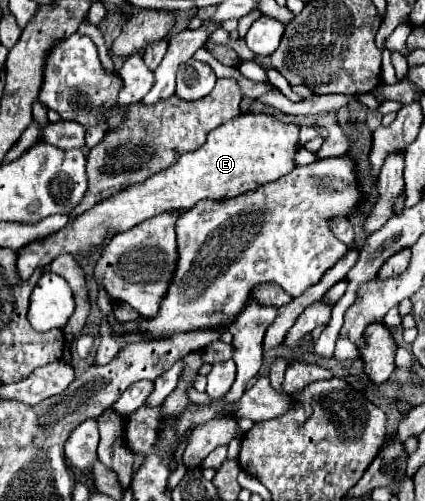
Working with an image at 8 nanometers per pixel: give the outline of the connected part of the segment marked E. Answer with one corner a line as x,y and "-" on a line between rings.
241,114
211,130
207,142
199,150
183,154
177,164
153,174
141,184
133,184
97,202
91,210
69,220
65,228
53,232
53,236
29,242
17,254
17,274
27,280
31,278
35,268
49,266
61,254
79,254
83,258
89,258
105,244
109,236
125,232
157,214
185,212
199,200
229,200
267,182
273,182
293,170
297,136
299,126
295,124
277,122
265,114

